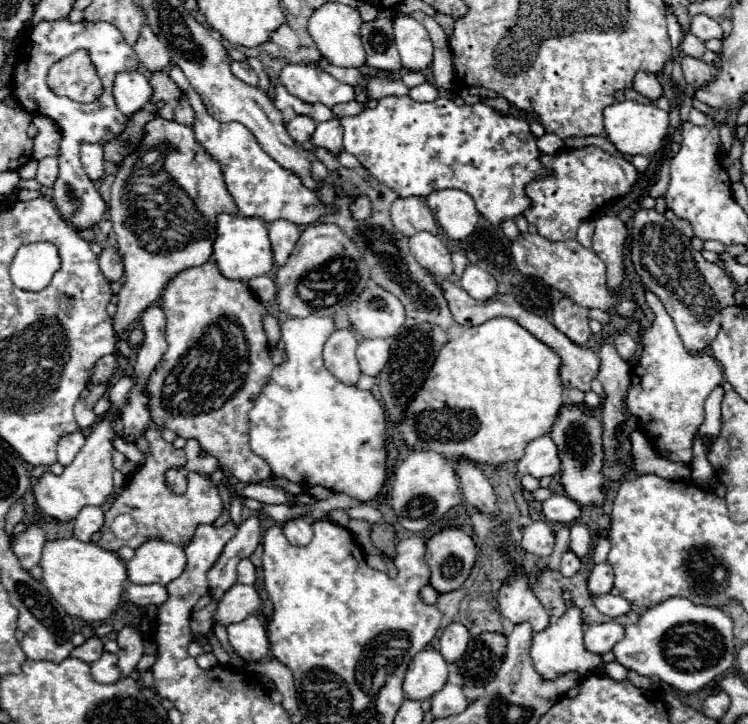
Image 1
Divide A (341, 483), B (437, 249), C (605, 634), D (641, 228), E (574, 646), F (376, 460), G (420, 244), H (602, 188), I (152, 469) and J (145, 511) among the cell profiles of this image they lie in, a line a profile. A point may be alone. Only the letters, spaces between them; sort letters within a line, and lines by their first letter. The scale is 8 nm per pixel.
A F
B G
C
D
E
H
I J

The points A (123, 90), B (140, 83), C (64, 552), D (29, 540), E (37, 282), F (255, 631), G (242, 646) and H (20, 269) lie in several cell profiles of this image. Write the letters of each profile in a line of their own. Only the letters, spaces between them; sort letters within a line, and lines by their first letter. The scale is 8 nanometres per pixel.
A B
C
D
E H
F G

